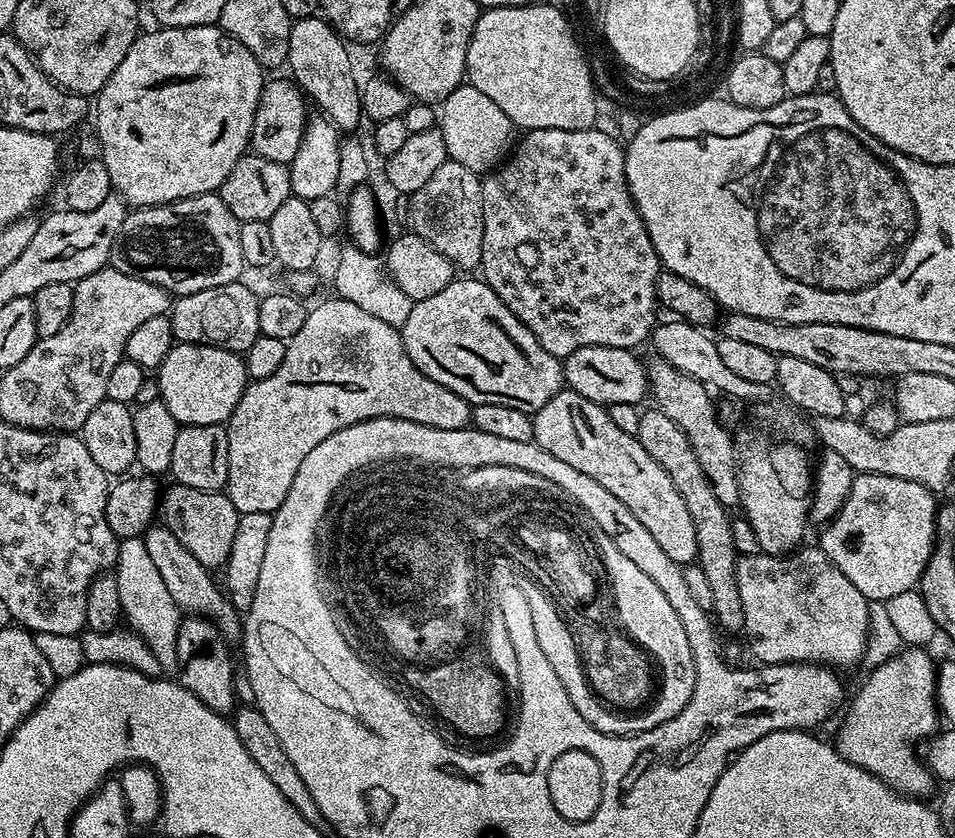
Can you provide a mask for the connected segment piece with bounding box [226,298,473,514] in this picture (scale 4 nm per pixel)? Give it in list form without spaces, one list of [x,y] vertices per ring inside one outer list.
[[[331,299],[309,307],[306,322],[302,322],[298,334],[286,342],[282,366],[278,366],[270,378],[251,381],[228,420],[230,474],[226,494],[240,513],[276,512],[278,506],[286,502],[290,482],[294,482],[294,474],[298,474],[298,466],[302,466],[306,454],[310,454],[318,442],[346,426],[383,416],[434,426],[438,430],[458,430],[472,423],[473,405],[454,394],[454,390],[446,390],[446,386],[426,378],[426,374],[410,362],[410,354],[406,354],[406,346],[397,329],[354,306],[354,302]]]

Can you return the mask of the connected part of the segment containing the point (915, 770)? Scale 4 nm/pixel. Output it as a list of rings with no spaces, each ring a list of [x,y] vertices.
[[[920,646],[905,647],[894,658],[882,662],[882,666],[871,669],[864,680],[864,685],[856,692],[856,697],[847,705],[848,713],[836,732],[834,747],[846,762],[874,774],[882,782],[890,785],[895,792],[913,798],[928,798],[932,792],[934,775],[925,761],[916,757],[916,744],[923,745],[937,731],[938,703],[936,700],[937,661],[927,656]]]

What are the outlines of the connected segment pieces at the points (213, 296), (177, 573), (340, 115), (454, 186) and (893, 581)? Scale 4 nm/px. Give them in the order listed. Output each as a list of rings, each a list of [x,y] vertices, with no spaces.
[[[244,282],[210,286],[210,290],[198,290],[198,294],[177,296],[170,304],[172,339],[181,344],[209,344],[243,354],[261,336],[259,305],[260,296],[252,293]]]
[[[156,522],[144,532],[142,539],[146,546],[147,552],[150,554],[154,567],[157,568],[158,574],[162,574],[162,583],[165,584],[166,590],[170,590],[170,598],[174,598],[174,602],[180,607],[181,613],[191,614],[193,616],[202,616],[205,620],[212,621],[216,629],[221,632],[225,640],[229,642],[239,641],[242,636],[242,616],[237,612],[234,605],[228,601],[227,595],[222,591],[221,585],[211,580],[209,569],[202,566],[202,562],[198,562],[198,558],[194,558],[194,554],[190,554],[190,550],[186,550],[186,546],[182,546],[182,542],[178,542],[178,538],[174,538],[174,534],[169,530],[168,525],[163,522]]]
[[[320,16],[293,21],[290,32],[290,47],[285,60],[291,70],[293,81],[313,102],[326,118],[331,120],[341,133],[350,134],[357,128],[364,115],[361,110],[360,84],[354,78],[352,60],[347,50],[347,43],[338,31]]]
[[[447,159],[434,175],[422,186],[422,190],[411,193],[407,201],[407,223],[411,231],[421,236],[438,254],[446,254],[446,258],[457,269],[479,269],[482,258],[482,190],[481,177],[477,173],[466,170],[458,162]]]
[[[862,472],[853,475],[852,489],[842,506],[842,510],[836,513],[827,524],[823,525],[821,532],[824,533],[821,534],[820,540],[818,540],[818,546],[826,554],[826,558],[830,558],[830,562],[834,562],[834,566],[838,566],[838,570],[842,570],[842,574],[846,574],[846,578],[850,578],[850,582],[854,582],[854,586],[858,586],[858,590],[862,590],[862,594],[870,602],[873,600],[886,601],[893,598],[896,594],[903,594],[906,591],[915,589],[919,585],[920,575],[924,573],[924,568],[932,556],[932,550],[936,543],[937,507],[937,497],[926,486],[922,486],[918,482],[910,482],[906,478],[894,478],[893,476],[878,474],[877,472]]]

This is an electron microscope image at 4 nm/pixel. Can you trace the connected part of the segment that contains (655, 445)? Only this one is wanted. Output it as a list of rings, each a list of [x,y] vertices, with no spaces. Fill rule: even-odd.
[[[652,406],[649,412],[641,411],[638,434],[635,438],[642,446],[642,450],[646,450],[646,454],[650,454],[650,458],[654,458],[654,462],[658,462],[658,466],[662,466],[662,470],[666,470],[666,474],[670,474],[670,482],[674,482],[674,490],[678,490],[678,494],[682,494],[682,502],[686,502],[686,511],[689,512],[690,518],[694,518],[694,530],[698,534],[698,562],[710,582],[714,597],[711,615],[714,617],[715,623],[721,629],[724,627],[728,632],[739,633],[744,627],[744,611],[736,581],[738,553],[734,546],[733,517],[728,516],[729,509],[722,502],[718,502],[718,494],[714,494],[714,486],[710,486],[710,478],[706,478],[706,470],[702,470],[702,462],[698,462],[698,458],[694,454],[694,446],[690,446],[690,438],[686,438],[682,426],[678,426],[678,422],[674,422],[671,418],[666,418],[666,414],[659,407]]]

